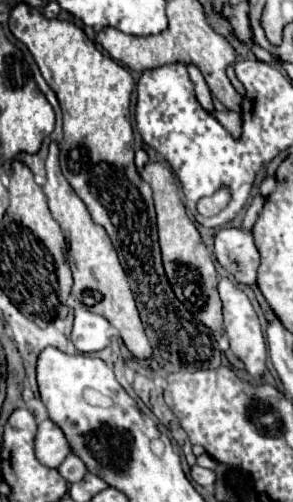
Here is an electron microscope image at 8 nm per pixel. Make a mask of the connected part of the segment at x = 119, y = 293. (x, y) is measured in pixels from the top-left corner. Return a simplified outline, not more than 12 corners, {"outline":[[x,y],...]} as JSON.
{"outline":[[49,145],[49,211],[73,263],[71,295],[147,359],[131,287],[109,235],[91,219]]}

